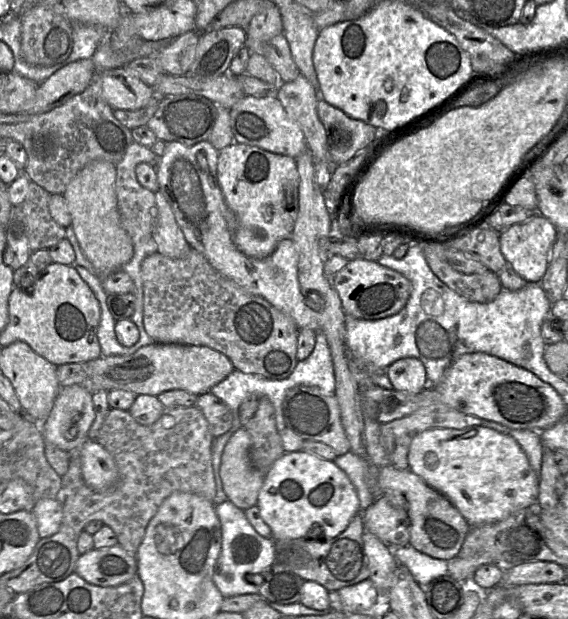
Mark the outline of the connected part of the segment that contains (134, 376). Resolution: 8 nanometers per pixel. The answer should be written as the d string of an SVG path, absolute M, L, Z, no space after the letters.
M154 342L129 355L100 356L86 362L87 377L79 385L91 393L119 389L135 395L158 396L164 391L181 389L200 395L224 380L234 369L227 356L210 347Z

